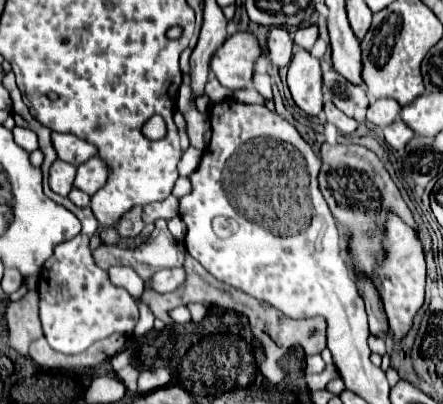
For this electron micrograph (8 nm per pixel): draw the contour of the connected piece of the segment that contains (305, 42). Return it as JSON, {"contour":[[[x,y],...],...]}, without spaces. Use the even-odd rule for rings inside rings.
{"contour":[[[301,26],[293,34],[294,43],[301,48],[310,51],[319,36],[317,26]]]}

